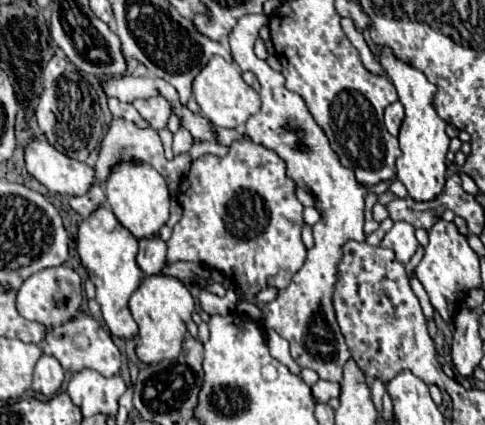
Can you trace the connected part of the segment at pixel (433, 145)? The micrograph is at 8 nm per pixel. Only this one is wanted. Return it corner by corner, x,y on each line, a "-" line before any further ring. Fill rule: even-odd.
388,48
382,50
380,62
398,90
398,100
406,108
406,118
398,136
402,156
396,160
396,178
406,186
408,198
412,198
414,202
432,202
440,196
446,184
446,152
450,144
450,138
446,134
446,122
436,114
432,106
436,86
430,84
420,70
414,70
412,66
398,60

